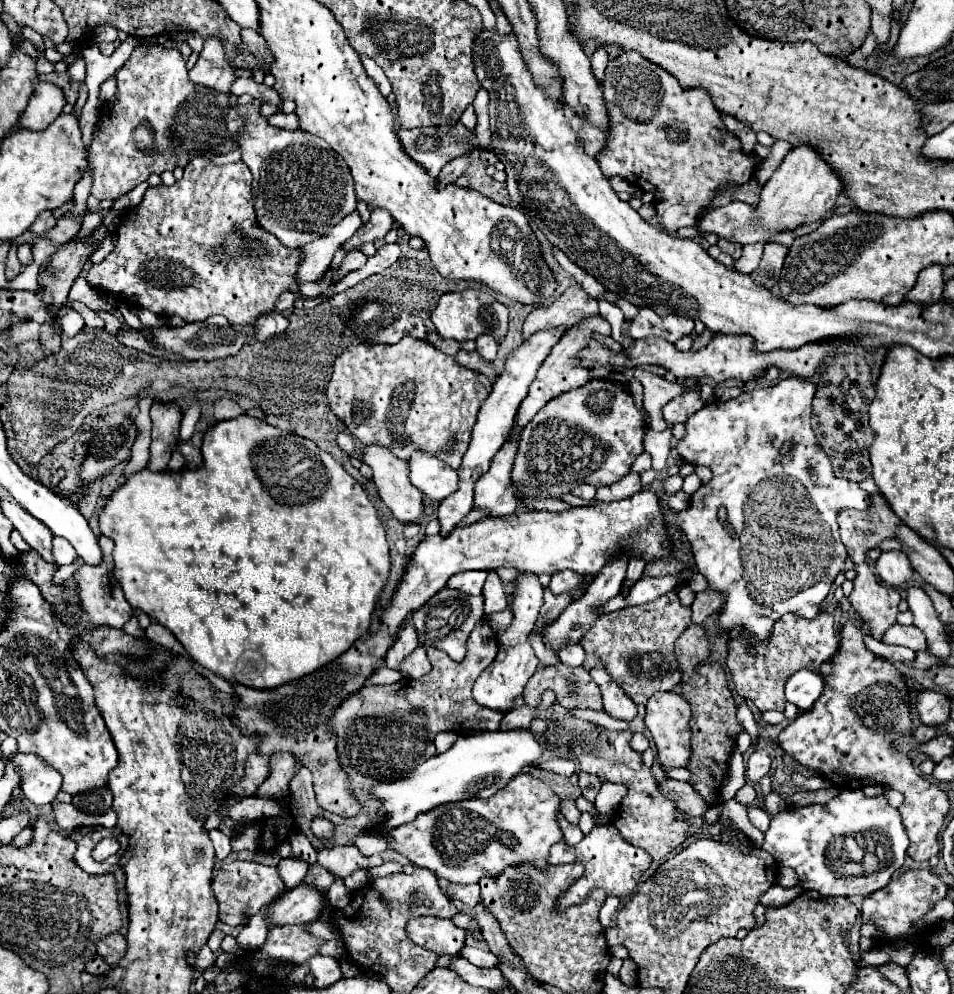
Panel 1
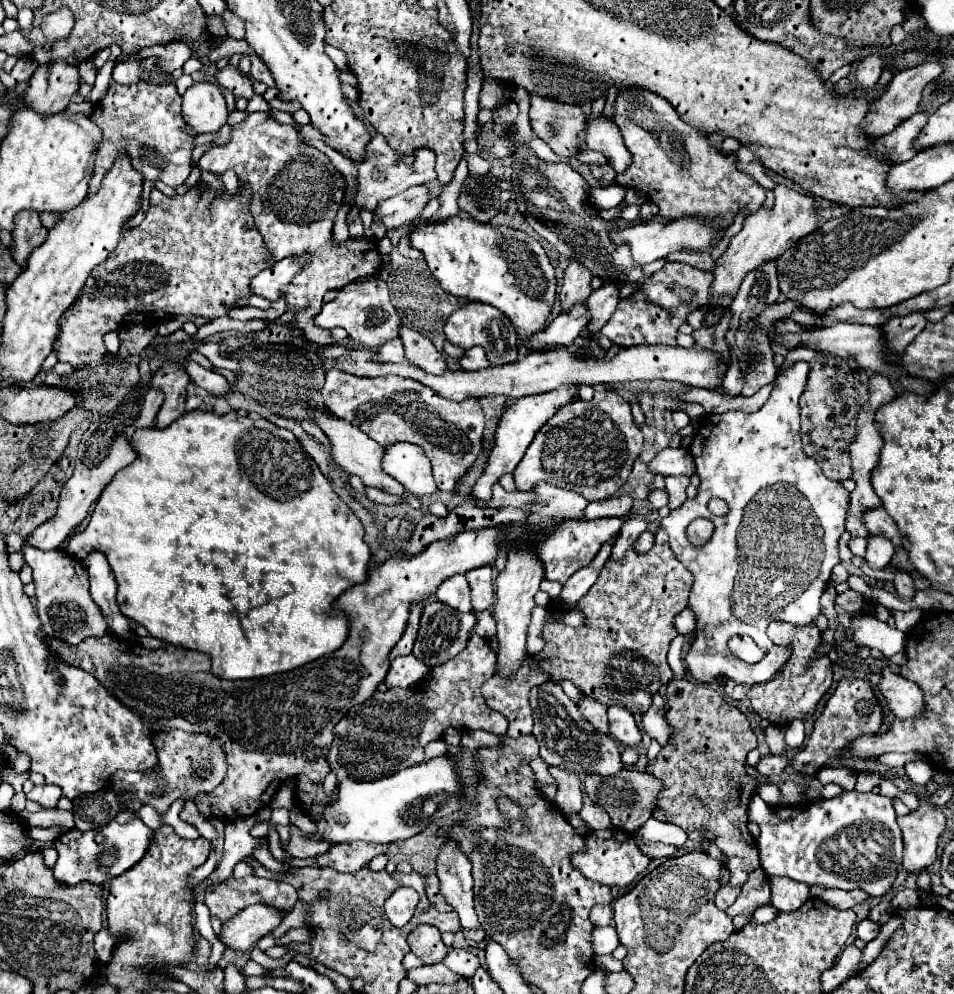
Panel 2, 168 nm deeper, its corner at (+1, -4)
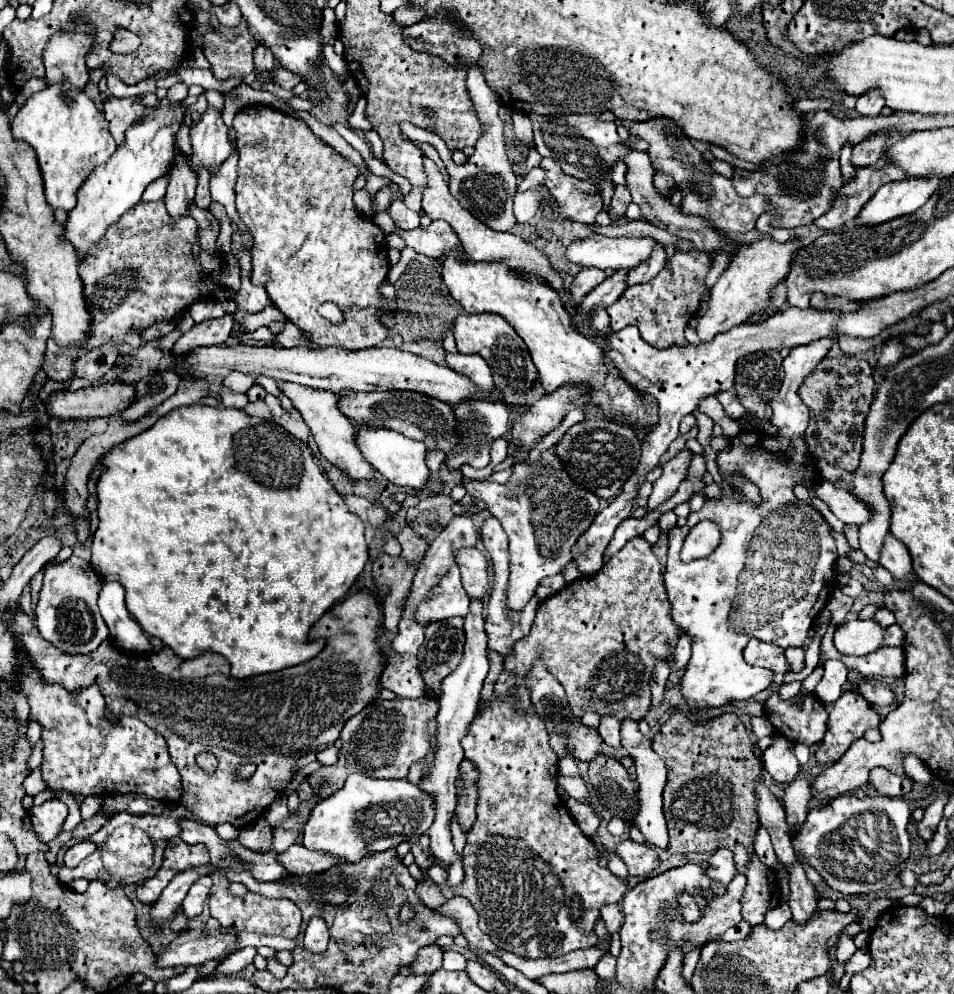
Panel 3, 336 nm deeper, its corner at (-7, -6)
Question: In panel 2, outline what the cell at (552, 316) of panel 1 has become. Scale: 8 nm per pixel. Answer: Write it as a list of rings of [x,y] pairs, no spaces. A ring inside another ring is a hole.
[[[571,262],[563,274],[563,286],[559,292],[561,310],[571,310],[579,302],[587,302],[591,294],[591,272],[577,262]]]

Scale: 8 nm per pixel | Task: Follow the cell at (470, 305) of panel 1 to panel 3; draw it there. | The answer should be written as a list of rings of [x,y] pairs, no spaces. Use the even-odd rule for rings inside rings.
[[[477,314],[477,316],[457,316],[455,320],[455,342],[457,350],[461,354],[479,354],[487,360],[493,372],[495,386],[503,392],[503,402],[507,406],[529,406],[527,394],[533,390],[533,384],[537,382],[537,368],[531,362],[531,356],[527,352],[525,342],[519,338],[519,334],[501,318],[499,314]]]

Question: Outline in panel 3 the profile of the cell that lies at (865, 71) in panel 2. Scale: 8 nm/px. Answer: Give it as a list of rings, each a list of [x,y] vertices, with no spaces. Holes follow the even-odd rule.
[[[871,90],[871,92],[867,92],[867,94],[863,94],[863,96],[857,98],[855,110],[857,110],[861,116],[873,118],[873,116],[879,116],[879,114],[881,114],[883,106],[885,106],[883,96],[877,94],[877,90]]]

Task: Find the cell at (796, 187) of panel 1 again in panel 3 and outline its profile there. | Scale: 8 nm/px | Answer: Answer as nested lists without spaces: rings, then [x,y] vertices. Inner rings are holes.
[[[761,238],[753,244],[741,246],[741,250],[731,258],[729,268],[719,276],[717,284],[711,288],[711,300],[707,312],[699,318],[697,336],[701,342],[713,340],[719,332],[727,332],[733,326],[749,322],[755,314],[769,314],[775,308],[771,306],[771,290],[785,280],[791,264],[791,254],[797,250],[797,242],[779,244],[773,238]]]

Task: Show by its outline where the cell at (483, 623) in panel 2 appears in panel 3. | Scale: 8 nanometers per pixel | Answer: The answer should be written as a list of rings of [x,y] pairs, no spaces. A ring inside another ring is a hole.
[[[471,600],[469,606],[469,614],[465,616],[465,652],[463,652],[463,660],[457,666],[457,670],[453,670],[441,684],[443,692],[439,698],[439,714],[437,714],[437,736],[435,736],[435,752],[433,752],[433,762],[427,770],[427,776],[421,778],[421,782],[417,786],[421,786],[421,790],[425,790],[427,794],[435,796],[435,820],[433,826],[427,830],[429,838],[431,838],[431,852],[451,864],[451,868],[447,870],[449,874],[449,884],[457,886],[463,882],[463,864],[453,848],[451,842],[451,818],[453,818],[453,810],[457,806],[457,794],[455,794],[455,780],[459,774],[459,764],[463,760],[463,748],[461,748],[461,738],[467,734],[469,722],[473,720],[475,712],[477,712],[477,702],[479,702],[479,692],[483,686],[483,680],[489,672],[489,662],[487,662],[487,634],[485,634],[485,618],[483,618],[483,602],[481,600]]]

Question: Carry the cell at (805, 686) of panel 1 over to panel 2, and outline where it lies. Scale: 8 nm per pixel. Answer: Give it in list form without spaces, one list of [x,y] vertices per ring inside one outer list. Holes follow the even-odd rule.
[[[797,718],[787,726],[787,734],[785,734],[785,742],[791,748],[799,748],[803,744],[805,738],[805,730],[803,730],[803,720]]]

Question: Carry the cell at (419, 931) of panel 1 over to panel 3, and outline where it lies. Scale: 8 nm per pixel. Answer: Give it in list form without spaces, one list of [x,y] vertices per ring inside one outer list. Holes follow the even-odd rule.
[[[429,944],[417,952],[417,958],[411,962],[411,974],[433,974],[441,968],[443,950],[437,944]]]

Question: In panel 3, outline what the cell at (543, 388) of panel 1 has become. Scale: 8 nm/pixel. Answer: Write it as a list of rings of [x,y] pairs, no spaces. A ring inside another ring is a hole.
[[[661,244],[653,246],[653,254],[645,262],[641,262],[641,266],[637,266],[629,272],[629,286],[653,280],[657,276],[657,272],[665,266],[665,262],[667,262],[665,246],[661,246]]]

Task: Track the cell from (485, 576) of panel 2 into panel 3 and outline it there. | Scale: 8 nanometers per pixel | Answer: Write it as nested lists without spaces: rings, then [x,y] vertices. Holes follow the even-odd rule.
[[[477,548],[459,550],[457,566],[461,570],[463,588],[471,598],[483,598],[489,592],[489,564]]]

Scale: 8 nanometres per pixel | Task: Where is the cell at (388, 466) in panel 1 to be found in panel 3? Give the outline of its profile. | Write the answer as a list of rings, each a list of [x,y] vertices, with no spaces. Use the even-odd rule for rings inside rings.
[[[279,382],[279,390],[301,412],[301,416],[303,416],[305,424],[309,426],[309,430],[311,430],[311,434],[313,434],[325,460],[329,460],[337,468],[345,470],[349,474],[349,478],[353,478],[353,480],[373,478],[377,474],[377,470],[369,462],[365,462],[365,458],[361,456],[361,452],[355,444],[353,422],[349,418],[345,418],[345,414],[341,414],[341,410],[337,408],[337,396],[333,392],[317,390],[317,388],[305,388],[301,384],[289,384],[289,382]]]

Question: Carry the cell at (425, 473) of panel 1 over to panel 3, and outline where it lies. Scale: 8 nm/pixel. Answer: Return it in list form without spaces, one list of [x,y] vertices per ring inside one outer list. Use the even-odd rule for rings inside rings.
[[[359,426],[357,428],[357,448],[361,450],[363,458],[391,484],[397,486],[409,486],[409,488],[423,488],[429,478],[429,470],[425,464],[425,446],[417,440],[405,438],[399,432],[387,430],[387,428],[369,428]]]

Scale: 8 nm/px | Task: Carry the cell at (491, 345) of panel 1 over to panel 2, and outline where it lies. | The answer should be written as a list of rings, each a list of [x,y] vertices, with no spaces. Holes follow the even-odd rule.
[[[469,348],[459,360],[459,364],[463,366],[463,370],[485,370],[491,366],[483,348]]]

